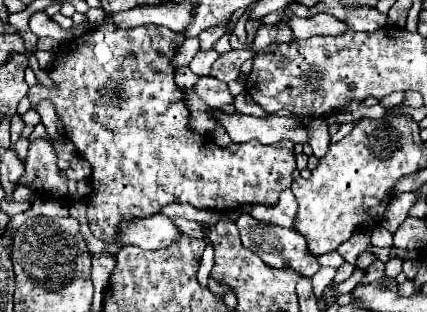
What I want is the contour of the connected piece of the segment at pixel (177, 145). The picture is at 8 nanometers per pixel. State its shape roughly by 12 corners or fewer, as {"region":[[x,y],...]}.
{"region":[[164,26],[60,44],[48,98],[92,164],[88,226],[278,204],[294,142],[188,128]]}

